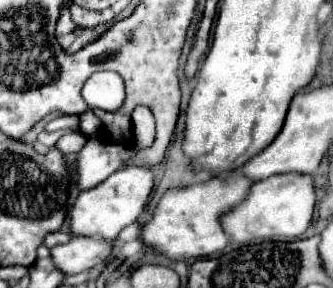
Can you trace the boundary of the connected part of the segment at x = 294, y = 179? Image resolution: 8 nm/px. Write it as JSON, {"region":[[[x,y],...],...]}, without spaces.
{"region":[[[280,174],[266,180],[260,180],[252,186],[248,198],[224,214],[222,224],[224,232],[232,242],[248,242],[252,238],[270,238],[270,236],[288,236],[298,238],[306,232],[316,206],[316,188],[314,176],[310,174]]]}

